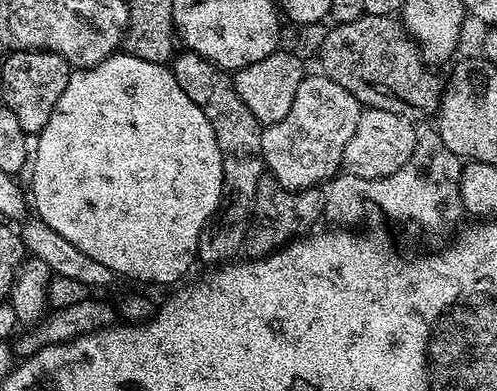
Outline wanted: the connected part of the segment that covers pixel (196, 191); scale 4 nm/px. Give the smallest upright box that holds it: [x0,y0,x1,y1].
[32,52,222,286]

